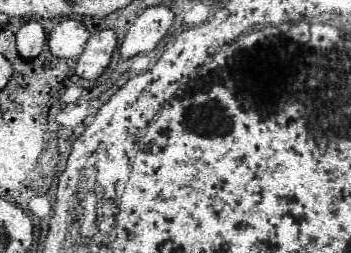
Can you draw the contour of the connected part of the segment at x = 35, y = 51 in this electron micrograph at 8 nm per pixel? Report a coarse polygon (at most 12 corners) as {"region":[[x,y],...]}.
{"region":[[39,21],[17,31],[21,57],[35,59],[45,45]]}

